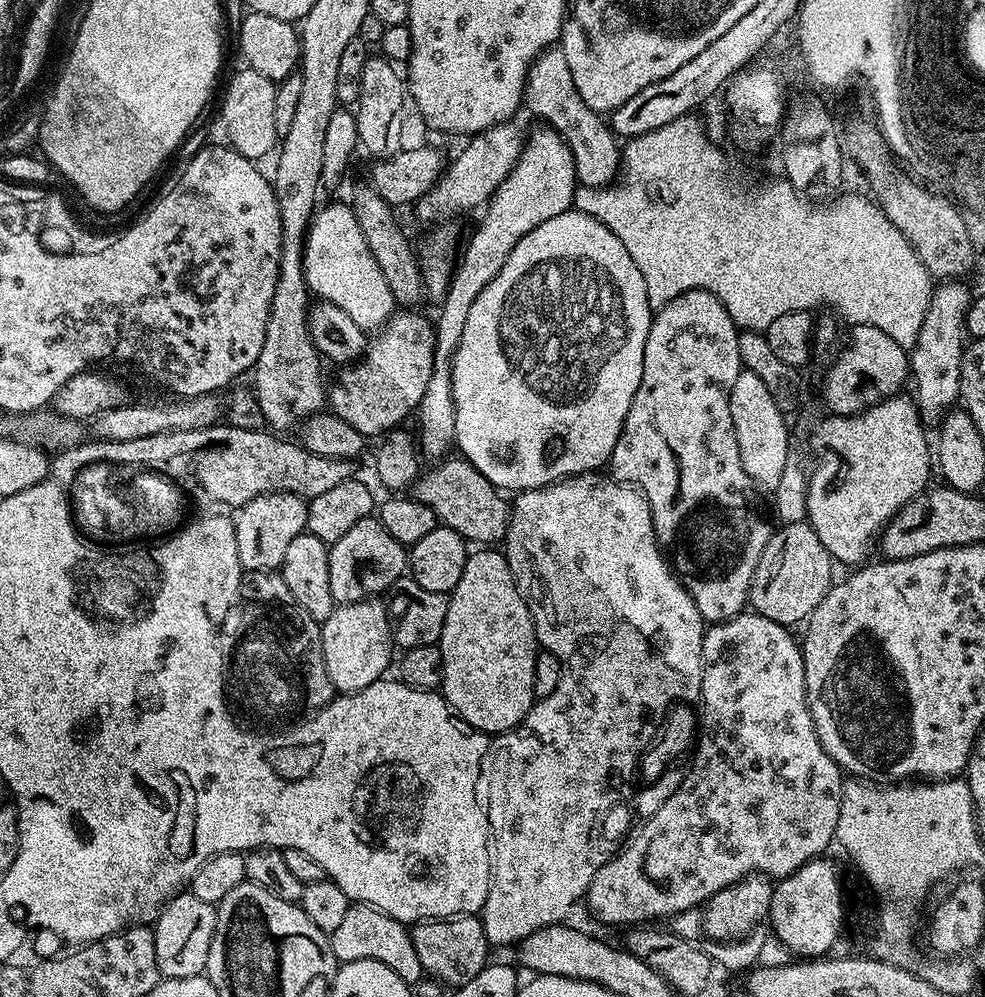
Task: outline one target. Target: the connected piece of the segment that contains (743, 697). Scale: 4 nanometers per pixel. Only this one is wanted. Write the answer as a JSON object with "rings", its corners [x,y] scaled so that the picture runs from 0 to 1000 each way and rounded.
{"rings":[[[756,612],[751,615],[750,618],[743,618],[739,622],[732,622],[730,624],[723,624],[716,629],[715,643],[713,644],[713,692],[711,693],[711,701],[709,703],[709,741],[705,746],[705,753],[702,755],[703,767],[698,772],[693,775],[691,780],[691,787],[681,796],[680,800],[676,802],[667,814],[660,818],[658,822],[653,823],[648,840],[643,843],[637,844],[632,848],[634,851],[626,857],[622,863],[614,862],[610,866],[609,871],[603,877],[603,881],[599,885],[597,894],[595,896],[595,908],[610,923],[613,927],[642,927],[638,929],[650,929],[655,925],[666,925],[662,923],[670,923],[673,919],[679,919],[679,921],[685,921],[690,918],[691,915],[702,915],[710,912],[714,908],[715,904],[721,902],[726,895],[731,895],[735,891],[740,891],[742,887],[748,887],[755,879],[762,879],[764,877],[771,877],[779,879],[781,881],[795,881],[806,877],[816,867],[822,866],[823,863],[836,860],[837,855],[841,850],[846,850],[849,842],[849,829],[851,828],[851,812],[853,811],[853,805],[855,804],[855,796],[857,795],[857,788],[859,785],[858,779],[855,777],[852,768],[843,760],[843,756],[839,756],[839,752],[835,752],[835,744],[830,744],[830,736],[826,732],[826,724],[822,720],[822,712],[820,711],[820,697],[818,696],[818,684],[816,683],[816,665],[814,664],[814,656],[812,655],[812,646],[803,638],[801,631],[795,626],[790,624],[782,624],[782,620],[774,620],[769,614],[762,612]]]}

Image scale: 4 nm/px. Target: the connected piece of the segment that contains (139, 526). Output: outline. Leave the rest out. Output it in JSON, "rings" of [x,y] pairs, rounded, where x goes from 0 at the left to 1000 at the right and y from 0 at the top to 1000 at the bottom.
{"rings":[[[92,465],[82,472],[69,490],[69,505],[74,517],[74,525],[84,537],[98,544],[128,544],[130,540],[150,536],[165,537],[166,533],[178,531],[184,525],[187,502],[178,482],[161,474],[145,471],[130,474],[113,465]]]}

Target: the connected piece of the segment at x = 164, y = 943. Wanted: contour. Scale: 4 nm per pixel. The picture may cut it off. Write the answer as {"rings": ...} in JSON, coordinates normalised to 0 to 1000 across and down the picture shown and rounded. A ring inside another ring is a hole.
{"rings":[[[194,893],[175,900],[156,924],[156,957],[160,957],[163,980],[172,983],[193,981],[204,978],[210,972],[213,945],[219,932],[219,913],[220,908],[205,905],[205,901],[198,899]]]}

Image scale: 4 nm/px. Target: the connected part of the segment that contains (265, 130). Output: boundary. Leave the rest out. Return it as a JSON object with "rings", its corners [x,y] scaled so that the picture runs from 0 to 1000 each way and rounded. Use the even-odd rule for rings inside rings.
{"rings":[[[251,66],[245,67],[245,72],[240,72],[231,80],[231,85],[227,88],[227,101],[223,104],[223,116],[227,119],[227,132],[231,135],[230,143],[242,154],[246,154],[251,160],[264,162],[264,159],[272,151],[279,149],[282,144],[280,134],[280,123],[278,122],[278,94],[280,84],[274,78],[262,74]]]}

